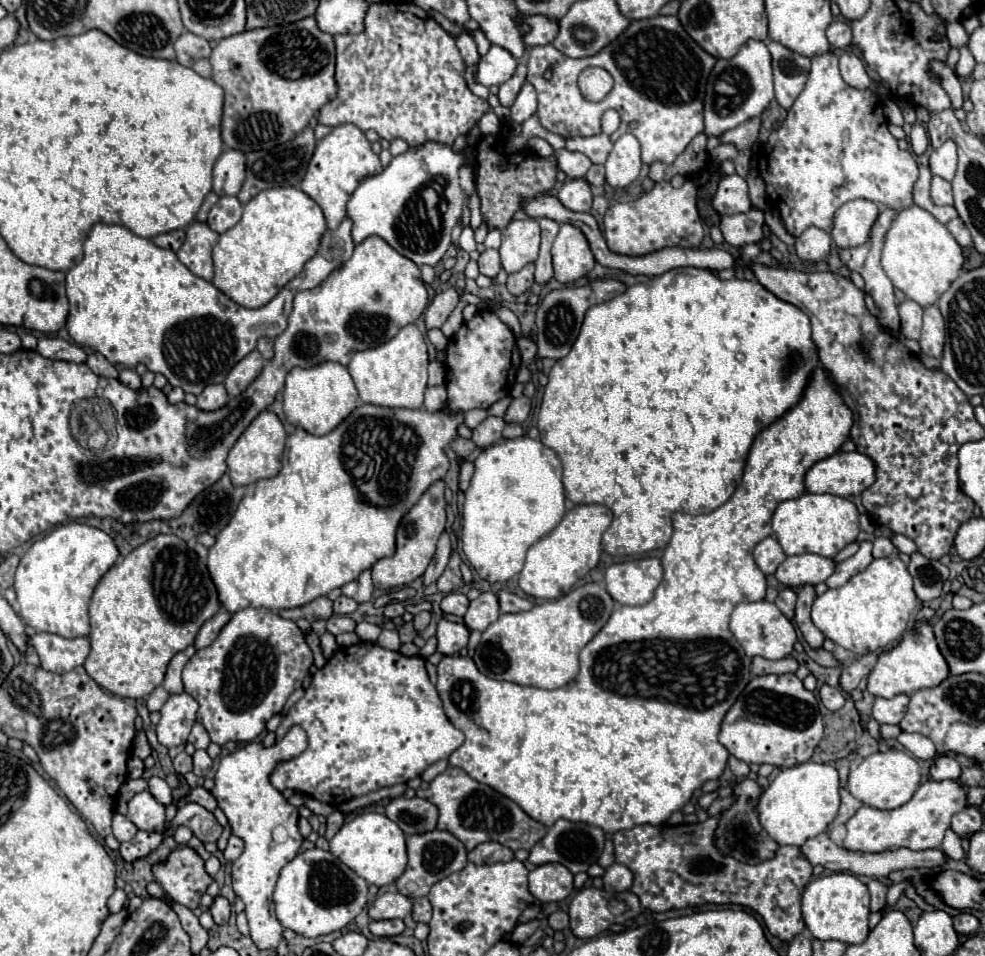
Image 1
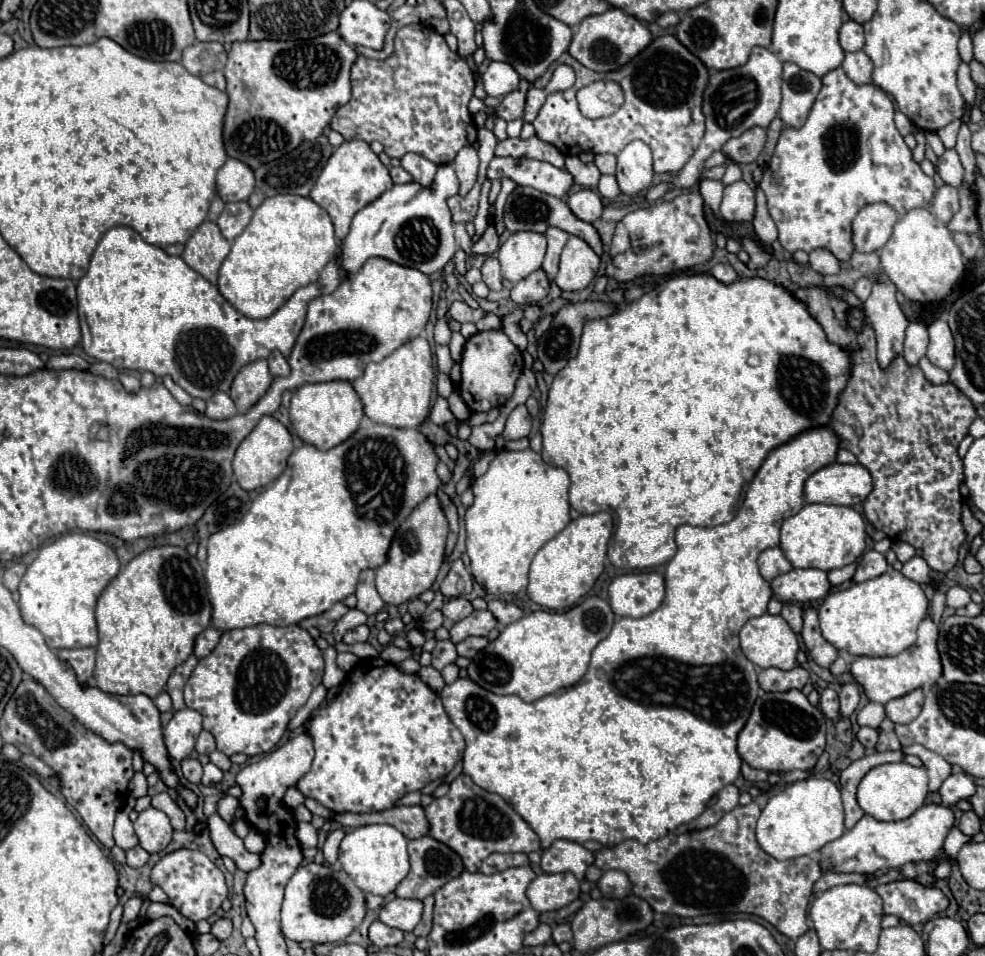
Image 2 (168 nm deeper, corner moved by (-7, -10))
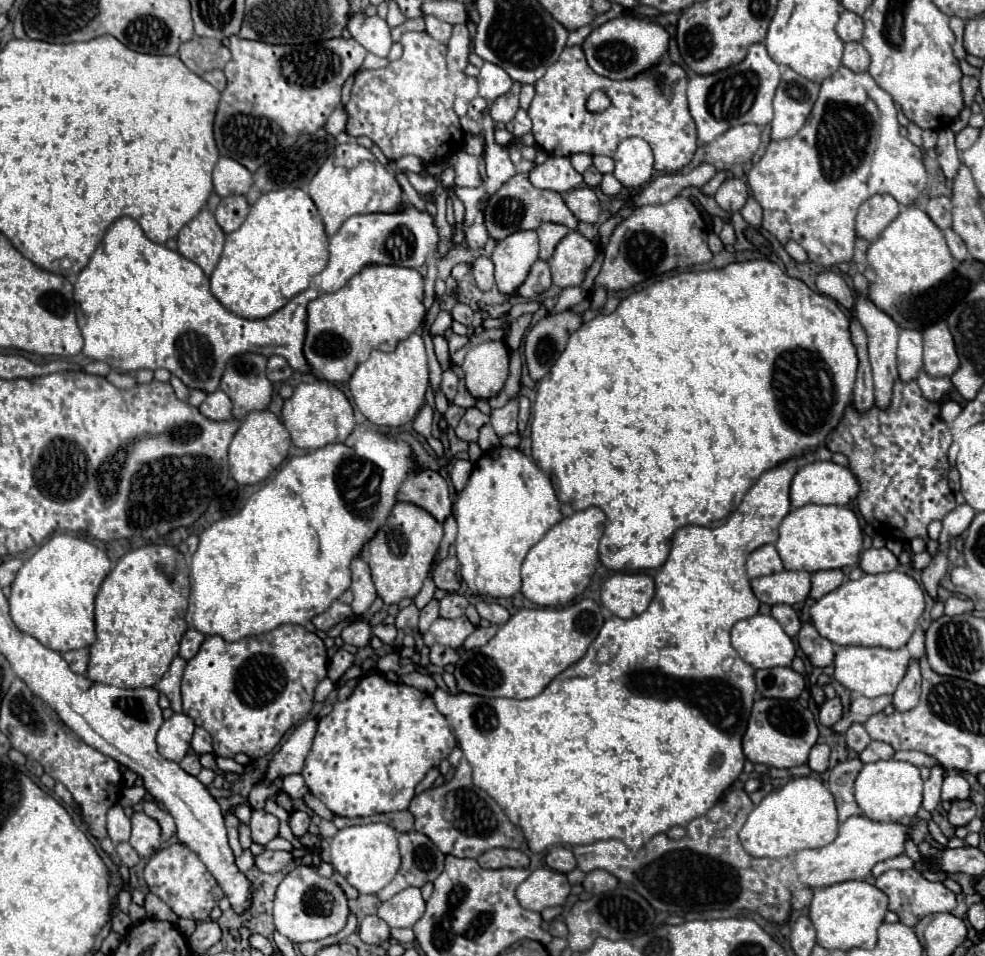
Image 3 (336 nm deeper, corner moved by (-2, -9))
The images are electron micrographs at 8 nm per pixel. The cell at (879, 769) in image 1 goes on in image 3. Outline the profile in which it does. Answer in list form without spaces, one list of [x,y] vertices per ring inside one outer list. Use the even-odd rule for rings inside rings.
[[[879,760],[865,764],[855,780],[855,800],[857,806],[863,810],[863,816],[875,822],[899,822],[913,818],[921,808],[921,794],[923,794],[923,780],[919,776],[917,766],[909,762],[897,760]]]

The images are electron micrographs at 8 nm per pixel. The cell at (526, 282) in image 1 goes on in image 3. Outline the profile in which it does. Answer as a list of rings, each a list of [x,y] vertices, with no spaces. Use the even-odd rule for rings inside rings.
[[[537,260],[529,272],[529,276],[525,278],[525,282],[515,290],[515,296],[521,298],[535,298],[539,294],[543,294],[547,288],[551,286],[551,272],[549,272],[549,264],[543,260]]]

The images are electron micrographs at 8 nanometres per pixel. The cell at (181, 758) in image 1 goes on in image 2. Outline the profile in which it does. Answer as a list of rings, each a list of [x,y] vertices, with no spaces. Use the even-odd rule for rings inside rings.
[[[184,759],[182,763],[180,763],[180,767],[182,767],[182,775],[190,781],[190,783],[200,783],[200,777],[202,777],[202,765],[200,765],[200,761],[198,759]]]

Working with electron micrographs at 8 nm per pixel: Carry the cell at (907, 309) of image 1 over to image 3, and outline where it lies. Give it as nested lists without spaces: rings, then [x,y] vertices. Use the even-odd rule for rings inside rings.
[[[901,330],[899,350],[897,350],[897,364],[899,364],[899,378],[903,382],[909,382],[909,380],[917,378],[917,372],[923,368],[921,332]]]

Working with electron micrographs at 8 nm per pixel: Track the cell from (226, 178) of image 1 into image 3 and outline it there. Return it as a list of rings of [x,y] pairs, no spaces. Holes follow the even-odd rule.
[[[225,156],[219,158],[213,170],[213,186],[221,198],[231,194],[247,194],[251,184],[253,184],[251,172],[245,166],[241,166],[233,158],[225,158]]]

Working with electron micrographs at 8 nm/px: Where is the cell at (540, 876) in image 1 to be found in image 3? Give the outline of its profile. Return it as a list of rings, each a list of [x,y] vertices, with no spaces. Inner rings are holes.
[[[537,868],[531,876],[519,884],[517,900],[523,908],[541,912],[549,906],[563,906],[571,892],[571,884],[565,874],[559,874],[549,868]]]

